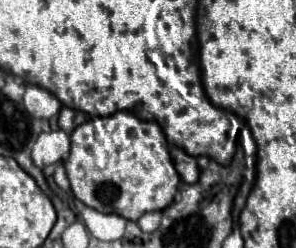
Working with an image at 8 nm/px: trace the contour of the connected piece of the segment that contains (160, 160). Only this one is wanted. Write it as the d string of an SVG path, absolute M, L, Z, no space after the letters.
M132 112L92 118L70 134L72 150L64 162L72 192L98 212L114 212L138 220L146 212L160 212L172 204L180 184L168 154L168 142L156 122L144 122Z

